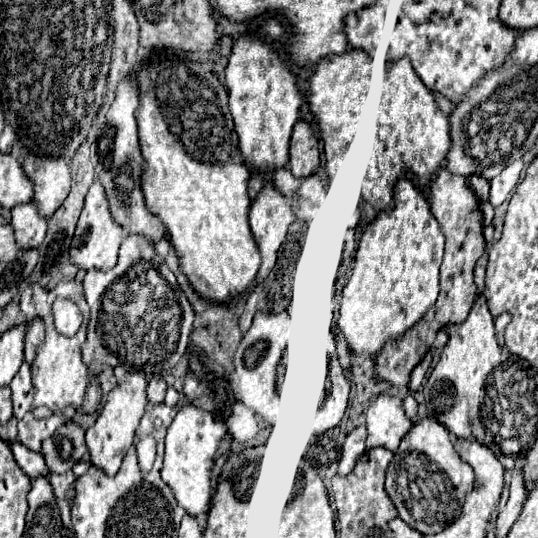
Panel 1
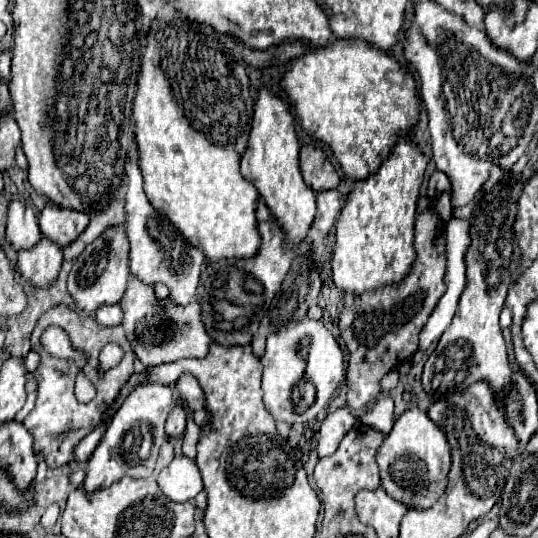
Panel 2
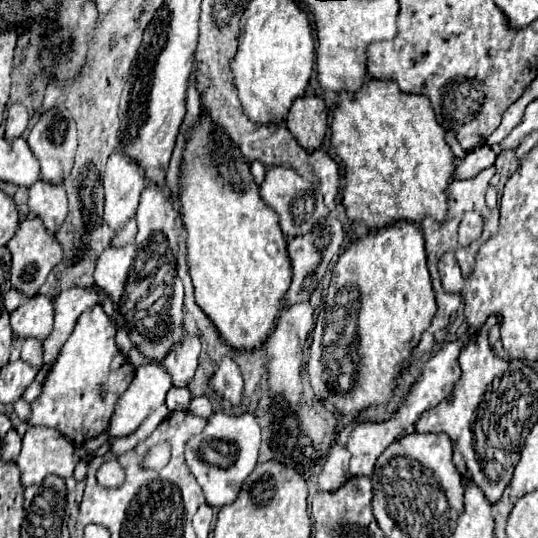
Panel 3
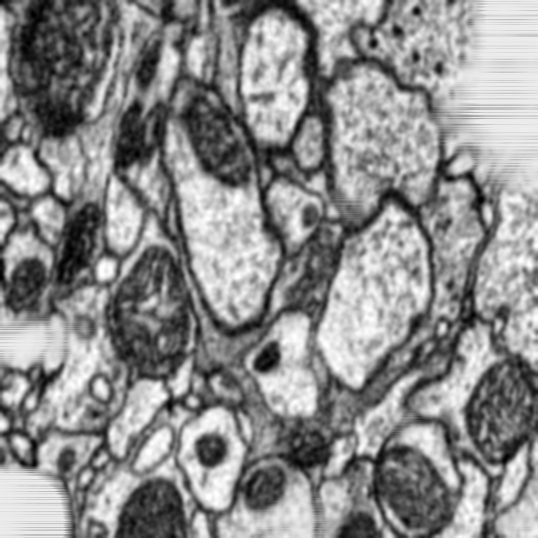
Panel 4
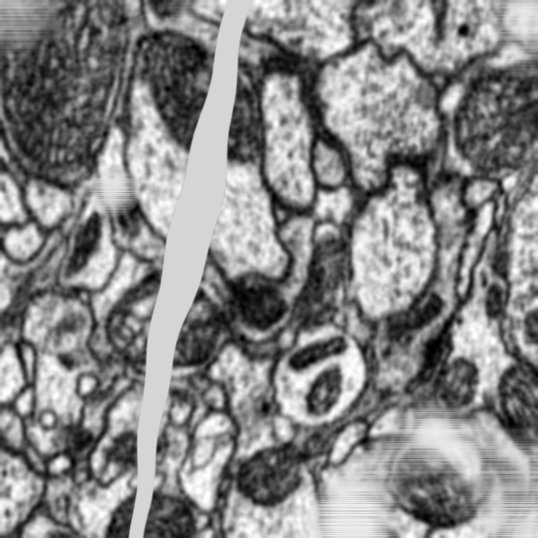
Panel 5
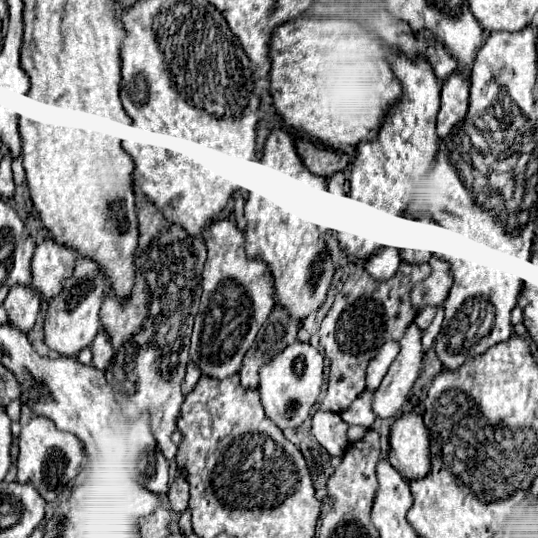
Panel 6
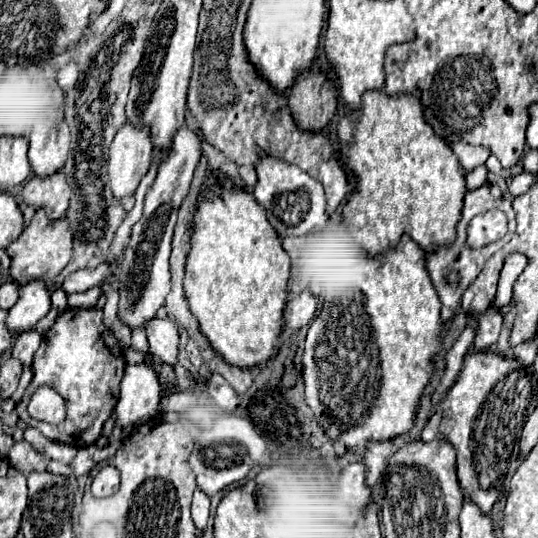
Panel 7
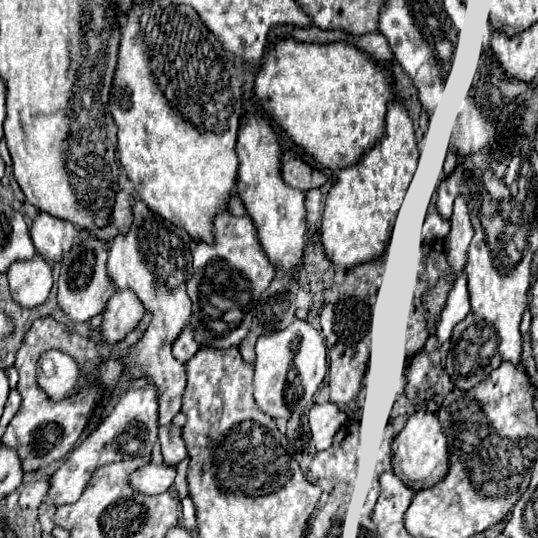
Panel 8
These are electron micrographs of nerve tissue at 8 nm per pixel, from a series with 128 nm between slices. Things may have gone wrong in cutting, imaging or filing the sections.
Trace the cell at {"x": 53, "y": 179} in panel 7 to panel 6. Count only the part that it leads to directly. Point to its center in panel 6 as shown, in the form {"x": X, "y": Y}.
{"x": 22, "y": 305}

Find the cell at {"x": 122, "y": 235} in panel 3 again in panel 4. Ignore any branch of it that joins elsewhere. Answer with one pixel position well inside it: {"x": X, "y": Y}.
{"x": 106, "y": 270}

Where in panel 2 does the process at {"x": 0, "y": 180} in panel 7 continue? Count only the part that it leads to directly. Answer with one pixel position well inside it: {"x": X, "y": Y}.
{"x": 22, "y": 230}

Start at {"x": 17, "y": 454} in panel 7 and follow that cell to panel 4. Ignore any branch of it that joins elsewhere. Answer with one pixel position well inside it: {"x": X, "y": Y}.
{"x": 60, "y": 455}

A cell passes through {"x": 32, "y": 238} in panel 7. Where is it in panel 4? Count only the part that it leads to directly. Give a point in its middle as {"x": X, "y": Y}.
{"x": 27, "y": 262}

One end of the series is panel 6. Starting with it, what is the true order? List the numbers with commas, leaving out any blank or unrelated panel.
6, 8, 2, 5, 1, 4, 3, 7

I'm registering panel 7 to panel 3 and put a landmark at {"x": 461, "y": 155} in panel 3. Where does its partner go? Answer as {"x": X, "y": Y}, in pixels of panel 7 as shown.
{"x": 464, "y": 154}

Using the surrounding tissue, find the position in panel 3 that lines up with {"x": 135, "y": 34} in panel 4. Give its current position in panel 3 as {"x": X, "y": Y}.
{"x": 135, "y": 26}

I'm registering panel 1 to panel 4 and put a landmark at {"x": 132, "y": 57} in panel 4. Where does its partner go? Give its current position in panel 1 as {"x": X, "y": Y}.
{"x": 115, "y": 52}

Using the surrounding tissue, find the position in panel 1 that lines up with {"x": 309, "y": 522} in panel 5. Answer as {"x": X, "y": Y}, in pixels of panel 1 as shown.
{"x": 322, "y": 526}

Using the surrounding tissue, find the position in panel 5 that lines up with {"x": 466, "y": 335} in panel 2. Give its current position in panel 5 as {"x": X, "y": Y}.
{"x": 474, "y": 336}

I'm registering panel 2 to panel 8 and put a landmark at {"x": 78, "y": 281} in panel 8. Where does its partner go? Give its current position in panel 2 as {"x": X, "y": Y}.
{"x": 87, "y": 283}

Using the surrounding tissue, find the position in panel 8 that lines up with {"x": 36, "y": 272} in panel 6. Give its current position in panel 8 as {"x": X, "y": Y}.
{"x": 38, "y": 260}

